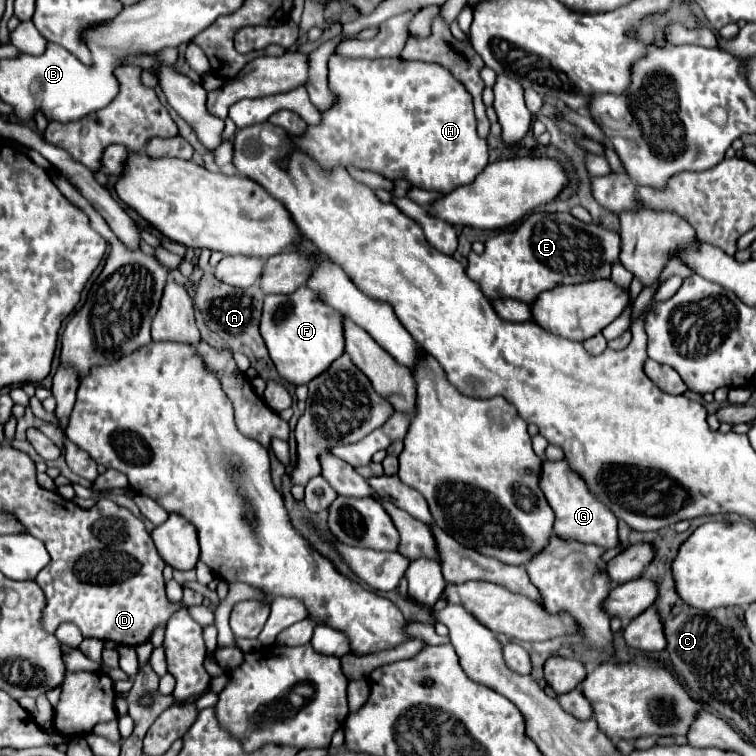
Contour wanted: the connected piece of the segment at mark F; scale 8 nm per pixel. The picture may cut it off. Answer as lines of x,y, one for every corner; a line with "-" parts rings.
305,285
291,295
265,297
261,335
265,339
265,345
279,375
295,385
309,383
345,351
343,315
333,307
329,307
327,303
323,303
319,295
315,291
309,291
309,287

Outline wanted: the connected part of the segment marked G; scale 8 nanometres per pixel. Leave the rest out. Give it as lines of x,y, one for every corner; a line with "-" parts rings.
543,459
539,487
549,507
555,513
555,523
553,523
555,535
563,539
577,539
583,543
595,543
605,549
613,549
619,543
617,517
589,491
587,483
577,475
577,471
569,467
569,463
565,463
565,459
561,461

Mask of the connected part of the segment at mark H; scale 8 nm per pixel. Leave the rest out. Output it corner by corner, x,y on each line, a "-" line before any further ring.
331,55
331,59
329,59
329,89
333,89
333,93
339,95
339,101
335,103
335,107
321,115
323,117
321,125
307,127
307,135
293,137
297,147
301,147
309,155
313,155
327,169
335,167
335,165
347,167
351,163
355,167
371,169
371,171
375,171
375,173
379,173
387,179
405,177
407,181
411,181
419,189
449,193
449,191
457,189
459,185
471,183
487,165
487,141
477,135
477,119
475,119
475,113
473,113
473,99
471,99
469,91
465,87
461,87
461,83
441,65
423,63
423,61
405,61
405,59
365,59
365,57
349,59
349,57
343,57
343,55

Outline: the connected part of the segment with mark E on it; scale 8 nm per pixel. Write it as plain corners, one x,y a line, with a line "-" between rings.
531,213
515,233
501,233
485,241
485,253
471,253
467,275
481,285
487,299
517,299
531,305
539,293
561,283
609,279
613,261
619,259
621,239
617,231
583,223
571,213

